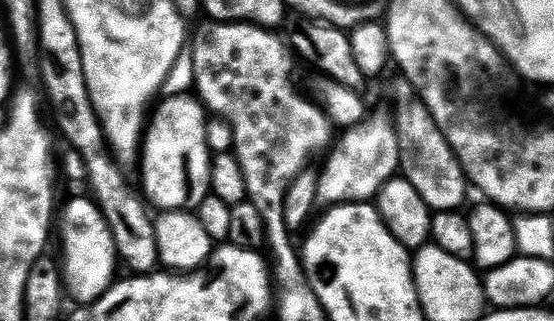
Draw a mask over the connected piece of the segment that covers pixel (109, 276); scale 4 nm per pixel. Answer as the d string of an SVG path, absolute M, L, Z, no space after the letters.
M71 198L66 202L67 206L60 210L60 222L62 218L62 254L60 253L60 265L62 268L62 280L64 290L82 304L93 304L103 298L107 290L115 281L114 265L119 265L118 251L114 249L114 237L106 223L106 217L98 209L97 202L87 198Z

